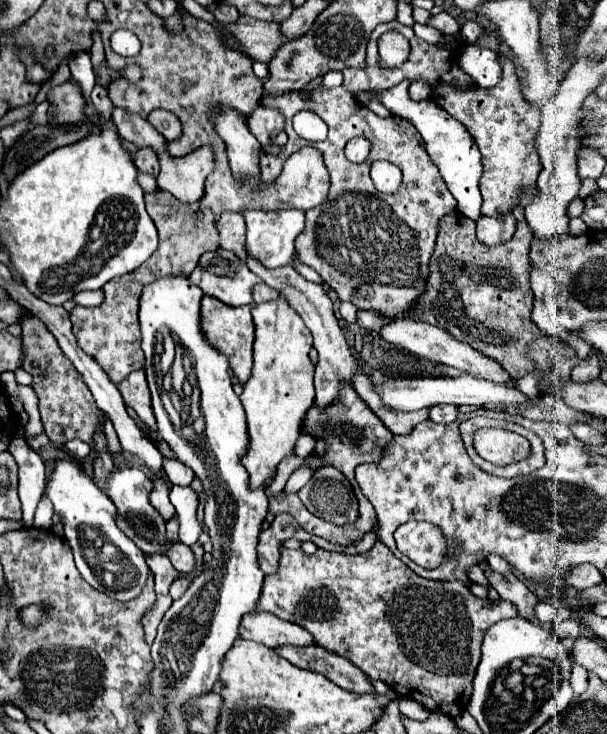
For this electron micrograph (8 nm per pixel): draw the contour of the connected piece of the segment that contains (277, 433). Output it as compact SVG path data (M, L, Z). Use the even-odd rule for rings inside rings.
M280 293L278 299L272 299L262 305L254 305L252 317L256 325L254 367L240 395L242 407L246 411L246 423L248 423L248 447L246 447L246 453L240 457L240 463L250 475L250 489L260 489L260 487L270 485L276 479L278 465L282 459L296 455L294 447L296 447L298 437L302 435L306 413L314 405L314 363L308 355L312 349L310 329L306 327L302 317L290 307L284 293Z

